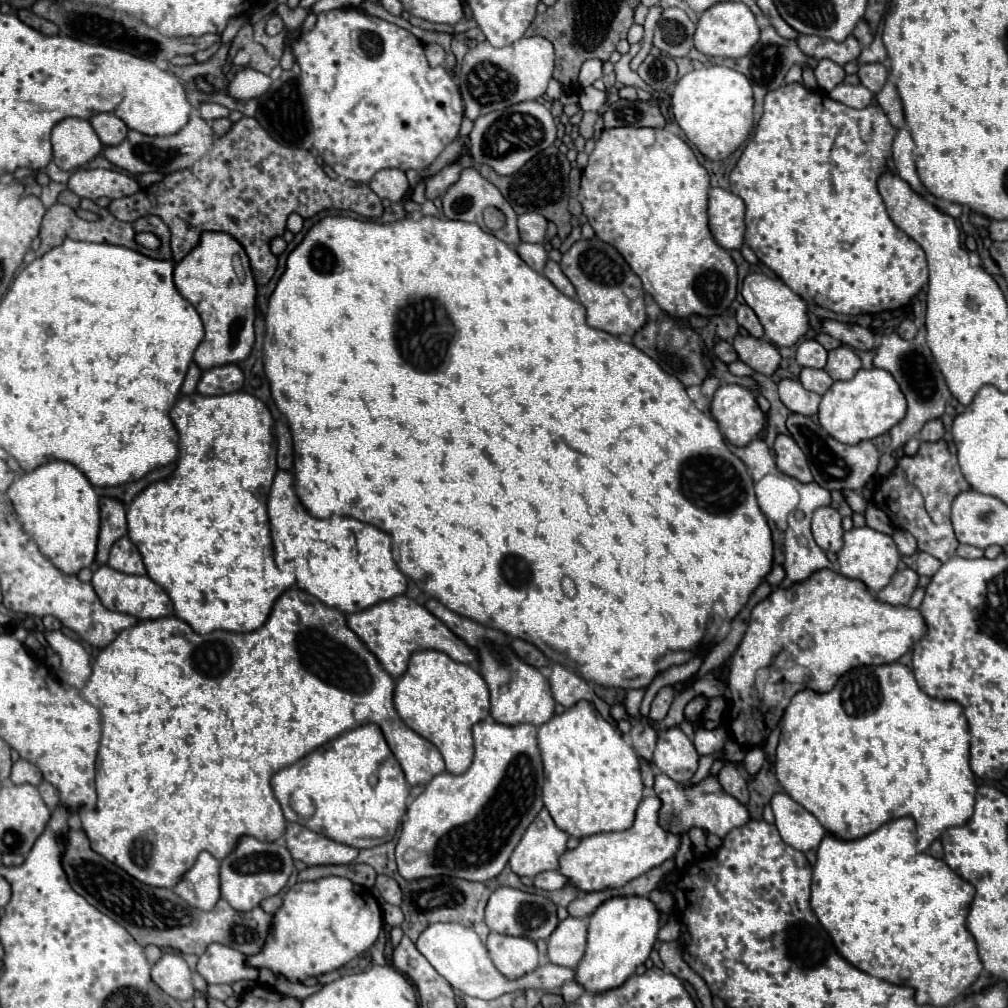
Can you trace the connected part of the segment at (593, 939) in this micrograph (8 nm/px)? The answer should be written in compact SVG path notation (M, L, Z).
M626 896L606 900L606 904L600 904L588 918L588 944L584 958L576 966L576 982L588 994L600 994L622 986L650 956L658 928L658 910L648 898Z

